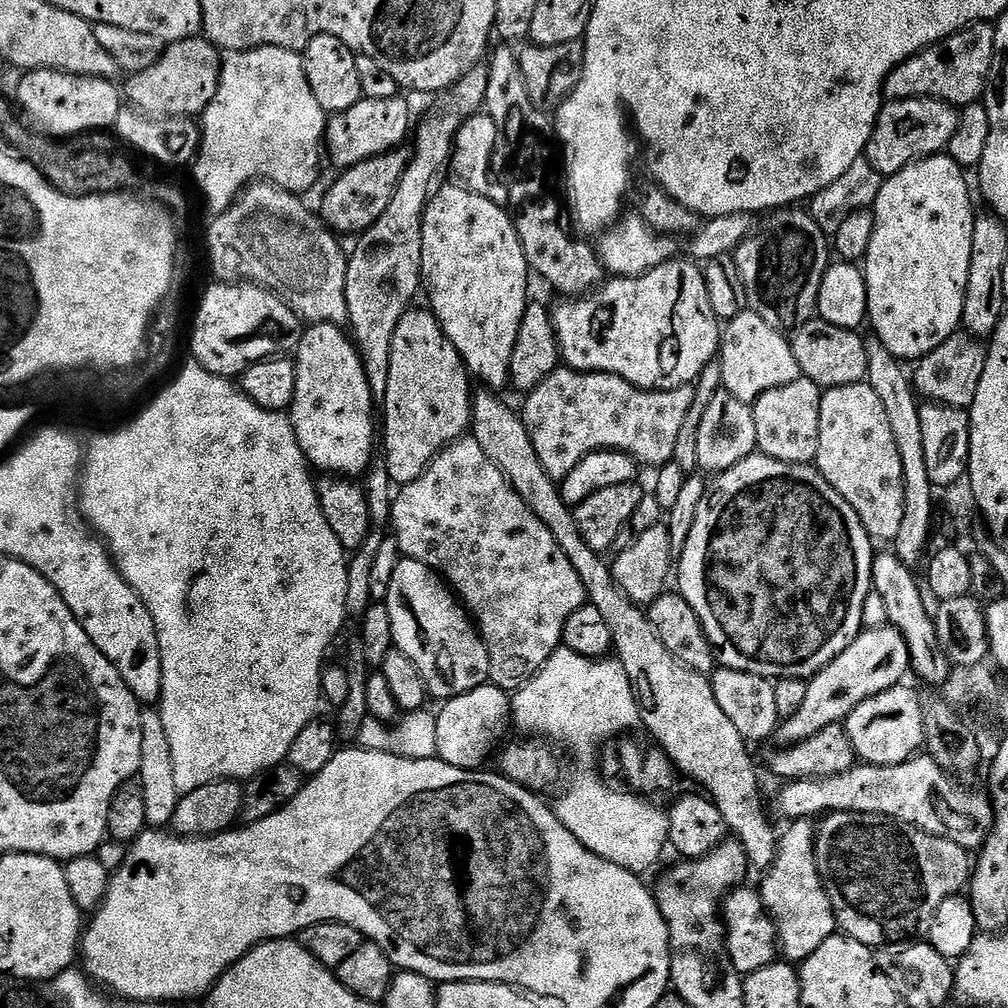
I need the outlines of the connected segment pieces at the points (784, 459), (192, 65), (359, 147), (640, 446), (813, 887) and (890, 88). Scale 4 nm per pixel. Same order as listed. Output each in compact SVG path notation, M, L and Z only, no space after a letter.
M803 378L766 390L766 394L759 396L751 405L757 449L783 464L811 465L818 454L820 441L821 395L822 389L817 384Z
M203 35L179 40L165 47L154 66L125 79L128 81L122 84L123 99L137 112L153 118L199 117L218 94L221 63L220 49Z
M361 98L350 110L335 113L328 121L326 133L326 156L337 164L337 169L352 168L358 162L373 160L375 156L382 156L386 152L399 149L404 139L409 139L410 129L413 127L412 112L403 98L394 100L365 100Z
M567 366L557 368L542 386L527 393L522 407L524 425L534 442L538 462L550 478L562 482L586 458L595 452L624 452L652 470L675 461L674 446L682 434L682 422L694 402L691 387L672 392L648 392L635 388L620 376L605 372L576 372Z
M805 818L787 825L788 829L779 837L772 867L763 873L764 881L758 884L760 897L776 929L779 955L788 962L810 958L826 938L838 932L834 906L830 906L830 898L816 871L814 824L811 823L811 819Z
M991 23L973 24L962 32L956 32L940 44L931 44L925 52L911 56L891 72L884 83L884 99L909 100L930 98L941 100L963 110L983 97L992 75L995 27Z

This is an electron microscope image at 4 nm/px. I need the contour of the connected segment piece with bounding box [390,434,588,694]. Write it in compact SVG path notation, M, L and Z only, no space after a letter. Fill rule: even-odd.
M470 434L449 444L443 452L436 455L417 480L403 485L395 493L392 501L390 532L400 548L401 557L408 557L414 562L428 566L462 601L489 652L491 683L502 689L503 692L515 694L525 682L538 674L541 666L556 653L557 648L561 647L566 622L570 622L570 614L574 614L574 610L578 610L588 599L586 590L582 586L582 578L578 578L578 570L574 570L574 566L570 566L570 558L566 558L566 554L562 554L558 542L554 542L554 534L550 534L550 530L546 530L546 526L542 526L542 522L538 522L534 510L530 510L530 506L526 506L526 502L522 502L522 498L518 498L518 494L512 489L510 482L506 482L502 470L498 470L498 466L494 466L494 462L490 462L490 458L486 458L486 454L482 454L482 446L478 446L478 442Z

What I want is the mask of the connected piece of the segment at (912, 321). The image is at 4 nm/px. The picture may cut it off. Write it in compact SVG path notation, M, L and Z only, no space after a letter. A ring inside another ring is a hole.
M947 154L938 156L927 156L910 166L903 168L898 174L887 177L881 186L881 193L878 194L874 215L876 225L874 226L874 238L870 238L870 250L862 262L864 281L866 282L866 294L868 295L868 319L867 323L872 324L875 339L890 350L902 362L919 362L932 353L938 346L942 346L951 338L957 335L964 319L964 299L966 298L966 282L970 274L970 246L972 245L972 235L974 234L974 222L978 215L977 209L972 209L972 192L968 189L968 180L965 169L954 162Z

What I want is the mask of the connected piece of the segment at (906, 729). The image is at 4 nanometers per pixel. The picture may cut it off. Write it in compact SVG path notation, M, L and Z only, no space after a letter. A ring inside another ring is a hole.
M897 686L874 698L866 698L848 715L846 727L848 737L857 757L865 764L901 764L912 759L926 744L924 727L925 705L920 705L920 696L912 688Z

